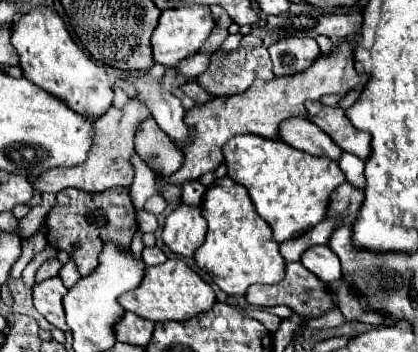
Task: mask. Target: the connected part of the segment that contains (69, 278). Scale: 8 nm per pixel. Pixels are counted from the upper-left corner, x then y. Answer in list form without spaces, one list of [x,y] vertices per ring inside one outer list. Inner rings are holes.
[[[69,259],[69,263],[59,271],[59,277],[63,279],[63,283],[65,283],[65,287],[67,289],[71,289],[79,279],[81,279],[81,275],[79,275],[79,271],[77,271],[77,267],[75,267],[75,263]]]

